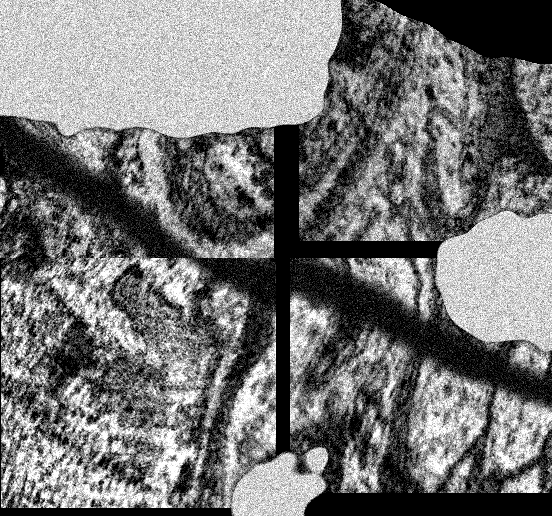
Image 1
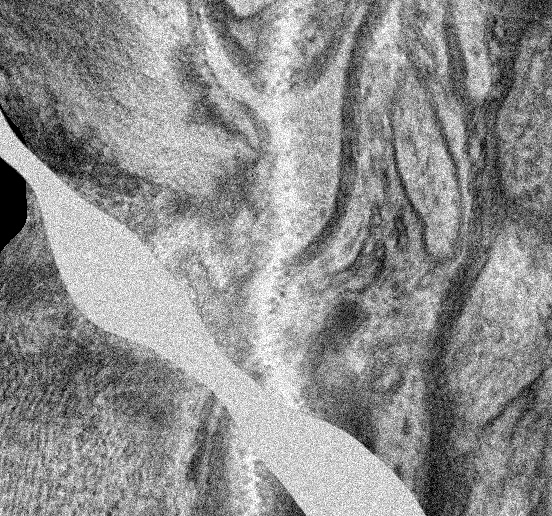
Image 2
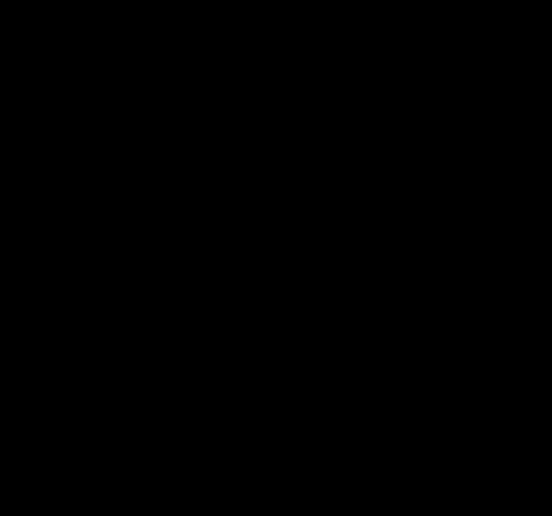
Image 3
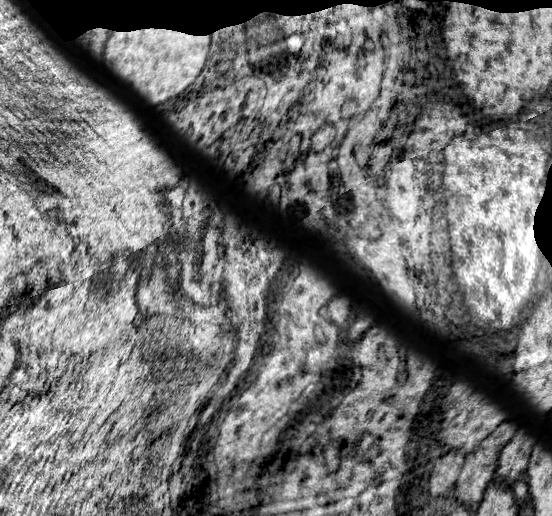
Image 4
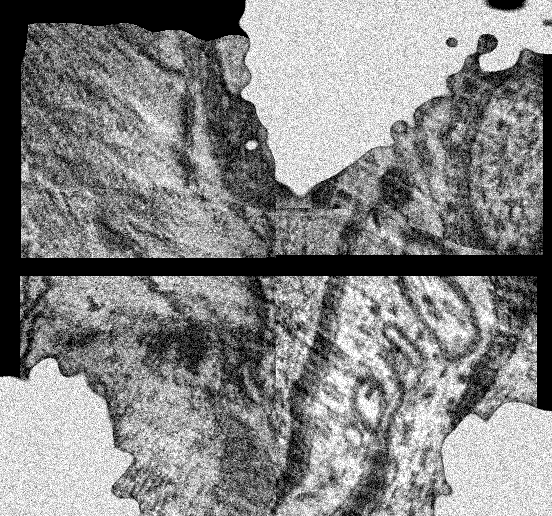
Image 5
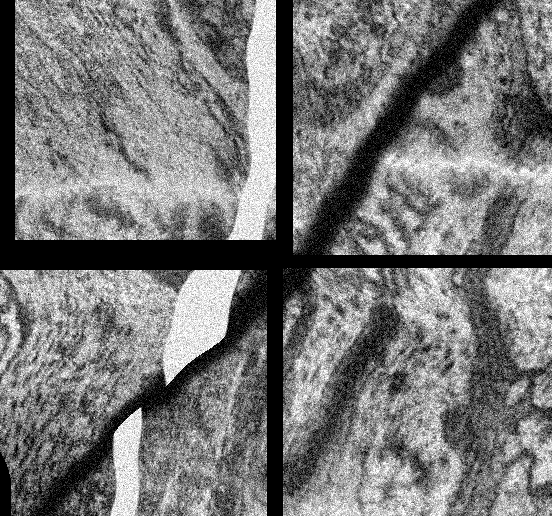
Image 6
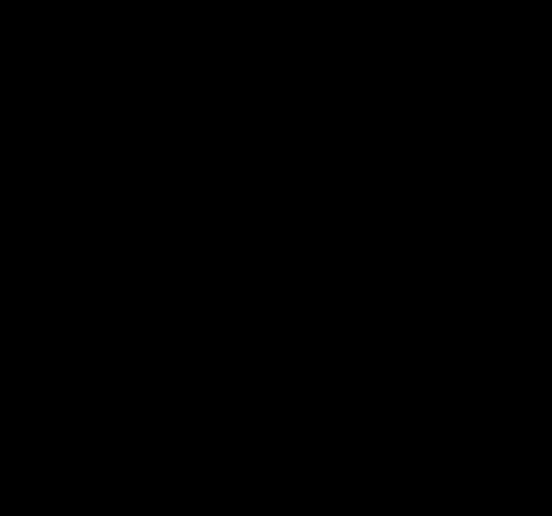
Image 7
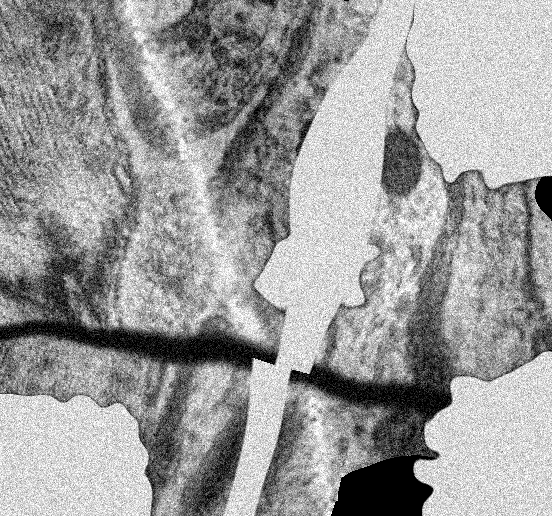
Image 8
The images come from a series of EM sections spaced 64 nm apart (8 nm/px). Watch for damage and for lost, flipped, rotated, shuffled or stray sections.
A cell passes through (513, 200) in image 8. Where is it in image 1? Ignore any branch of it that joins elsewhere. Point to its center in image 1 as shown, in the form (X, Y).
(450, 399)

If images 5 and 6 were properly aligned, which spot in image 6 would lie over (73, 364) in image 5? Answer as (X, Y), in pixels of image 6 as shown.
(71, 231)

